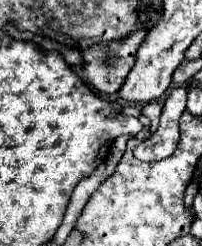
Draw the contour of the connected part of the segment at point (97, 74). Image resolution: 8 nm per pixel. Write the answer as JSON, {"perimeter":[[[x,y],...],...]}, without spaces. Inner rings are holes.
{"perimeter":[[[138,29],[120,41],[94,43],[82,51],[82,77],[100,95],[114,95],[134,67],[134,55],[146,37],[146,29]]]}

